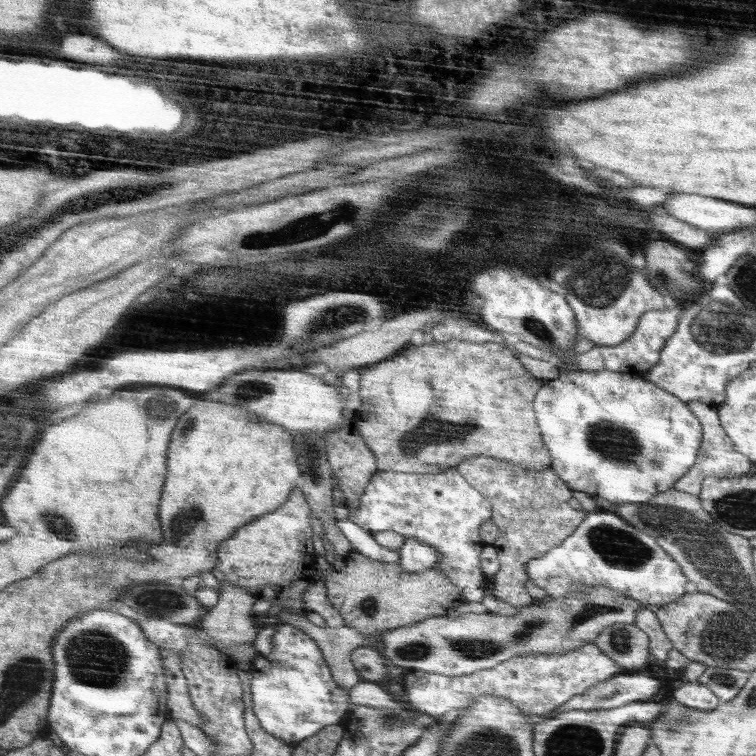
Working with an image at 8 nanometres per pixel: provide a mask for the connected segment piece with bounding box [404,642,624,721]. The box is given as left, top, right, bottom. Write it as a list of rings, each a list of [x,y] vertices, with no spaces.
[[[588,642],[572,652],[558,654],[526,654],[514,656],[492,668],[465,674],[462,676],[444,676],[438,673],[412,671],[408,682],[404,684],[408,703],[406,706],[424,714],[443,720],[457,710],[468,707],[480,695],[504,697],[531,717],[549,716],[549,713],[568,702],[573,696],[581,695],[590,687],[604,682],[623,671],[621,665],[598,648],[597,644]]]

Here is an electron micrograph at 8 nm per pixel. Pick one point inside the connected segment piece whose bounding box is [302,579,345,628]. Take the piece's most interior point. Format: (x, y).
(315, 598)

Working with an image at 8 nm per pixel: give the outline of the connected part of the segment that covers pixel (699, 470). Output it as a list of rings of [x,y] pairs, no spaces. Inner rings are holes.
[[[690,402],[688,405],[694,412],[694,415],[698,416],[703,426],[704,438],[702,439],[696,462],[681,479],[678,479],[674,483],[673,489],[678,490],[678,492],[688,492],[688,494],[698,496],[705,479],[708,479],[710,476],[716,476],[716,478],[732,478],[734,476],[745,475],[748,471],[752,470],[754,462],[749,457],[734,450],[736,446],[732,446],[732,439],[730,439],[722,428],[716,407],[702,402]]]

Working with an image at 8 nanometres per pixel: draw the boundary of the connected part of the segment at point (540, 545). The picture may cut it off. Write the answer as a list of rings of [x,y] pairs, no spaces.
[[[472,456],[458,464],[458,472],[473,487],[492,502],[492,523],[498,525],[501,534],[491,545],[495,548],[500,569],[496,572],[493,593],[512,606],[525,607],[533,602],[525,589],[527,565],[530,560],[541,558],[554,547],[574,534],[587,513],[569,504],[572,491],[554,472],[552,467],[530,470],[492,456]]]

